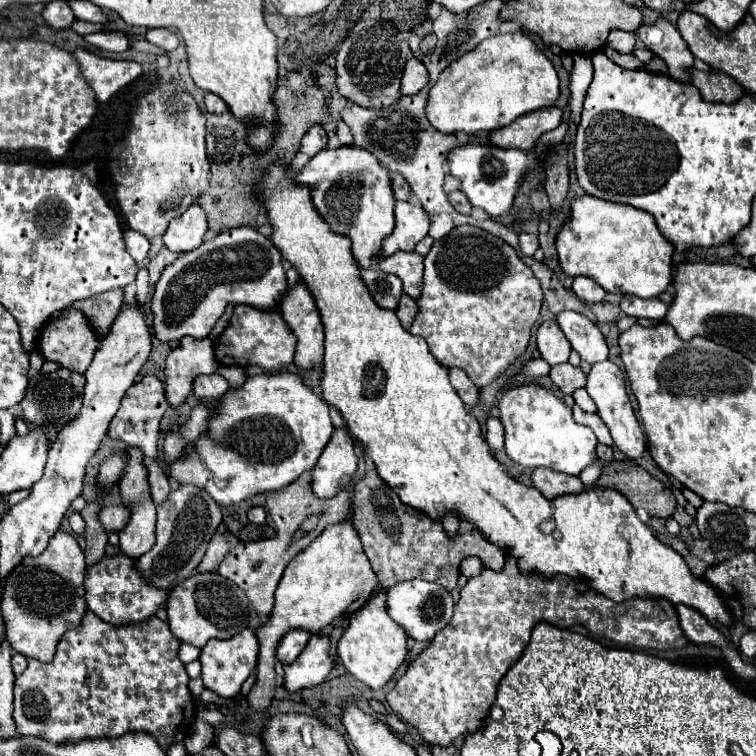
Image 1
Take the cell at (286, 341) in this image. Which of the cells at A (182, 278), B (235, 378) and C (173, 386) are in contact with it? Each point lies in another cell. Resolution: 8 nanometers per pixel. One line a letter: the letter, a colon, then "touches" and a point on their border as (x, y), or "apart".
A: touches (256, 307)
B: touches (232, 365)
C: touches (215, 353)

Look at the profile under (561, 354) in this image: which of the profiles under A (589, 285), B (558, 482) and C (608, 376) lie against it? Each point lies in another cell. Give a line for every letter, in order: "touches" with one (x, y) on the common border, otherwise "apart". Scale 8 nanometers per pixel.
A: apart
B: apart
C: apart

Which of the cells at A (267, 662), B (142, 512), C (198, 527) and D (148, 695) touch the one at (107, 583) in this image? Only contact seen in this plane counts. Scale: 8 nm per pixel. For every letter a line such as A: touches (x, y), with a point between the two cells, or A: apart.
A: apart
B: touches (128, 555)
C: touches (147, 580)
D: touches (120, 625)

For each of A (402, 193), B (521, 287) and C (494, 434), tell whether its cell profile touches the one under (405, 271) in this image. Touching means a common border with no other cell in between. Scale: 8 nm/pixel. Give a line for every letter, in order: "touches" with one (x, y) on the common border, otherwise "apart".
A: apart
B: touches (422, 278)
C: apart

